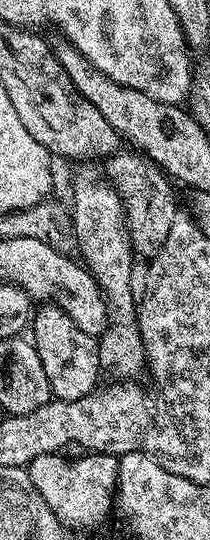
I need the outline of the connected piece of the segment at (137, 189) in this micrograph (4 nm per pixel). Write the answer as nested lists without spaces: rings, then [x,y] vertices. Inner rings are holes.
[[[120,150],[105,159],[105,174],[115,184],[115,191],[121,197],[127,210],[127,228],[131,230],[131,246],[146,257],[153,257],[165,245],[169,229],[177,214],[175,191],[172,180],[160,169],[159,164],[134,150]]]

